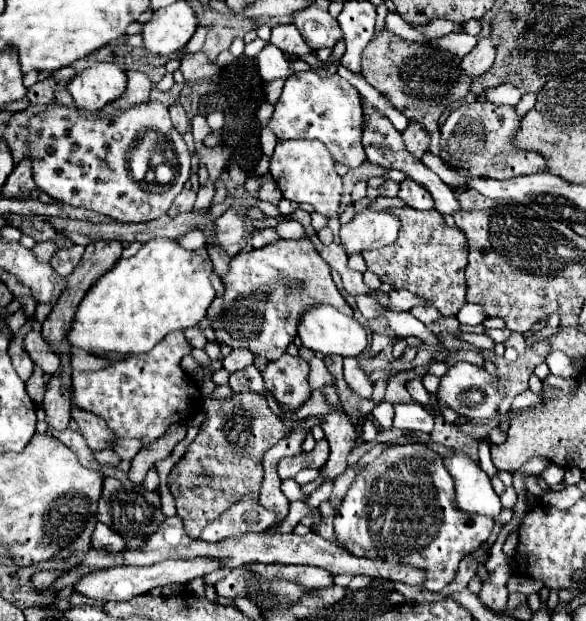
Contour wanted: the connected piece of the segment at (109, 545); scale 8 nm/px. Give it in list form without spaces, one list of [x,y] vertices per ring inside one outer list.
[[[98,522],[92,536],[92,546],[104,548],[108,552],[122,552],[126,548],[126,540],[120,538],[120,534],[116,534],[110,526],[104,526],[102,522]]]

